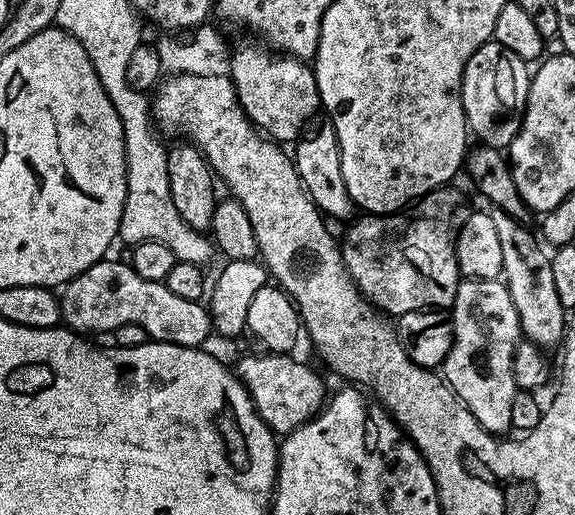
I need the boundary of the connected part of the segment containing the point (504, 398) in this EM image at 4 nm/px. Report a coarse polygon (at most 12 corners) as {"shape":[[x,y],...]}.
{"shape":[[462,279],[440,369],[487,431],[511,432],[523,340],[501,279]]}

